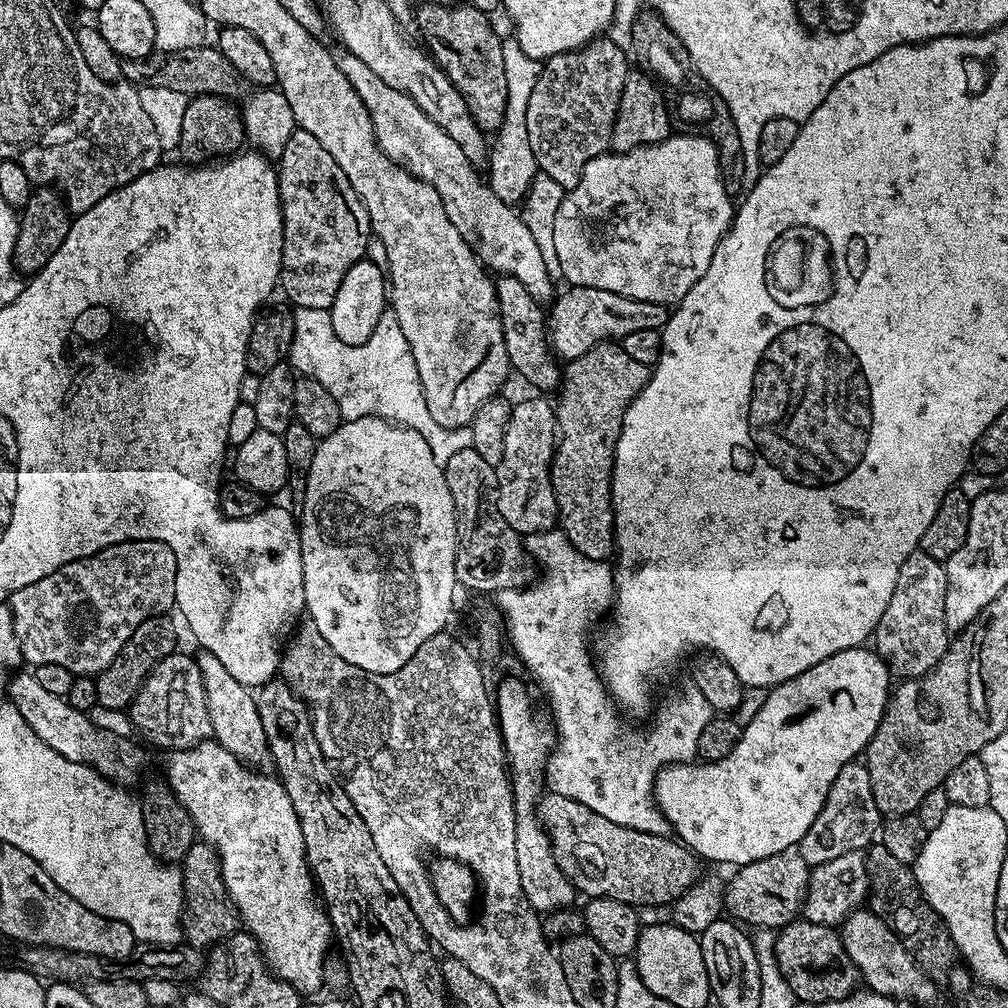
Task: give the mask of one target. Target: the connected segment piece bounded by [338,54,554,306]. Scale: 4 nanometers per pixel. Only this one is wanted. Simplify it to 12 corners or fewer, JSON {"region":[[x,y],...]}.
{"region":[[338,60],[376,145],[425,180],[493,273],[554,282],[521,213],[366,62]]}

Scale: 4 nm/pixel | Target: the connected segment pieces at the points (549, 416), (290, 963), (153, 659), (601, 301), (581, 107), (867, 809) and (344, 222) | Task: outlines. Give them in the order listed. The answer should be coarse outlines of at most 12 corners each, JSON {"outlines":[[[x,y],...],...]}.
{"outlines":[[[512,404],[494,507],[516,532],[557,527],[556,410]],[[215,742],[166,783],[264,963],[324,984],[334,933],[283,783]],[[167,615],[130,634],[95,677],[96,703],[127,709],[154,666],[177,651]],[[574,284],[546,312],[564,362],[663,329],[665,305]],[[629,53],[543,61],[526,106],[537,169],[565,190],[609,151]],[[867,763],[838,770],[798,855],[809,866],[867,849],[882,814]],[[296,127],[278,159],[279,287],[331,309],[373,234],[350,178]]]}

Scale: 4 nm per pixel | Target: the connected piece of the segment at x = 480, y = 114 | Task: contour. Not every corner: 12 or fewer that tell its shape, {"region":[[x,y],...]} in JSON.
{"region":[[468,2],[414,12],[480,131],[506,114],[504,40]]}

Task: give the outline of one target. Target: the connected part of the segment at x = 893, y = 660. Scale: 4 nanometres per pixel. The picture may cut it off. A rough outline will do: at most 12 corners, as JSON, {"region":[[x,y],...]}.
{"region":[[919,550],[898,570],[874,633],[889,673],[946,654],[946,570]]}

